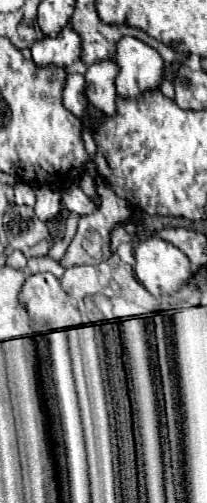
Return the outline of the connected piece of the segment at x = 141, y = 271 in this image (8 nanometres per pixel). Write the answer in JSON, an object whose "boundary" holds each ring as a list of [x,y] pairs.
{"boundary":[[[149,236],[135,246],[135,276],[155,296],[155,288],[163,294],[175,294],[191,276],[189,258],[171,242]]]}

